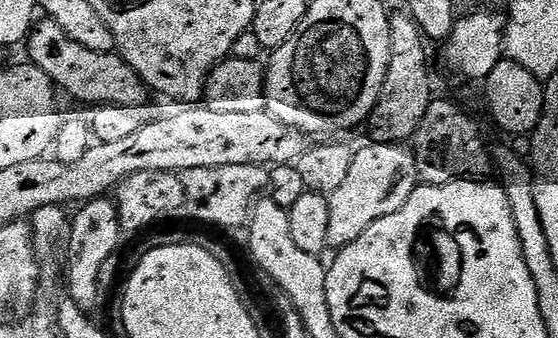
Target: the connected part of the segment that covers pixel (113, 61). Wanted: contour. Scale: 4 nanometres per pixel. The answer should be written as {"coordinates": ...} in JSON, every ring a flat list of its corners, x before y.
{"coordinates":[[49,19,39,20,30,31,29,45,29,60,32,64,46,72,61,90,63,88,68,89,74,93,76,98,88,101,92,107,99,105,140,105,147,100,145,98,146,93,148,94,147,86,138,78,137,71,121,55,117,52,88,51,88,47,80,47,80,43,76,43,76,39,72,39,68,35,68,31,64,31,64,27,60,27,60,23]]}

